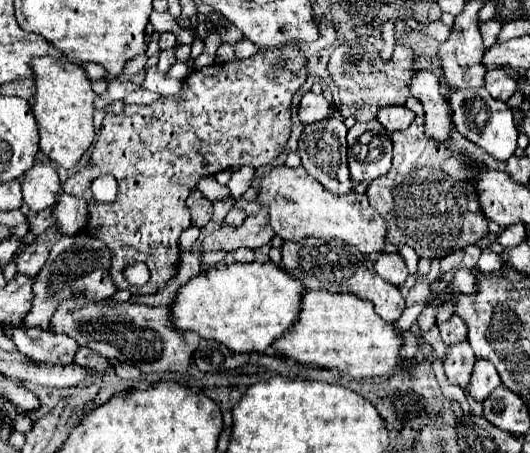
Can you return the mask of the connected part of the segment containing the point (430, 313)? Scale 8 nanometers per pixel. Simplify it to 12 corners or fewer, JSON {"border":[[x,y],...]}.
{"border":[[428,305],[418,315],[424,335],[436,323],[436,307]]}

